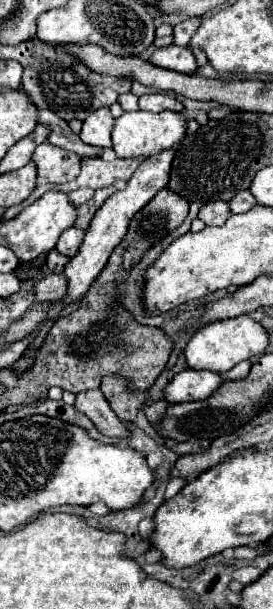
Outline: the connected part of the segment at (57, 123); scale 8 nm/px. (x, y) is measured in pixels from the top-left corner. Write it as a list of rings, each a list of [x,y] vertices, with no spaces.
[[[39,111],[39,123],[45,123],[51,127],[51,135],[49,135],[49,143],[61,147],[61,149],[67,149],[67,151],[73,151],[77,153],[81,159],[83,157],[101,157],[103,149],[99,147],[91,147],[91,145],[85,145],[79,135],[75,135],[67,121],[63,121],[61,117],[55,117],[55,113],[51,111]]]

